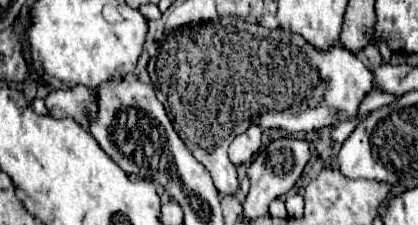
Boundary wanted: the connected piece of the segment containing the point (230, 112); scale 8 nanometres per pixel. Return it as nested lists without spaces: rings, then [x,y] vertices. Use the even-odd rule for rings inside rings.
[[[215,19],[185,25],[165,33],[165,39],[159,41],[157,87],[167,95],[167,111],[171,115],[173,129],[179,133],[181,141],[187,145],[193,157],[211,173],[217,191],[225,197],[235,195],[239,187],[235,165],[227,157],[227,147],[237,135],[245,133],[251,125],[265,129],[285,129],[289,133],[337,125],[339,121],[357,113],[361,99],[373,89],[373,83],[371,71],[365,67],[365,63],[343,47],[329,47],[327,51],[319,51],[299,33],[283,29],[271,31],[235,19],[225,19],[225,23]],[[329,89],[331,105],[325,101],[325,93]]]

